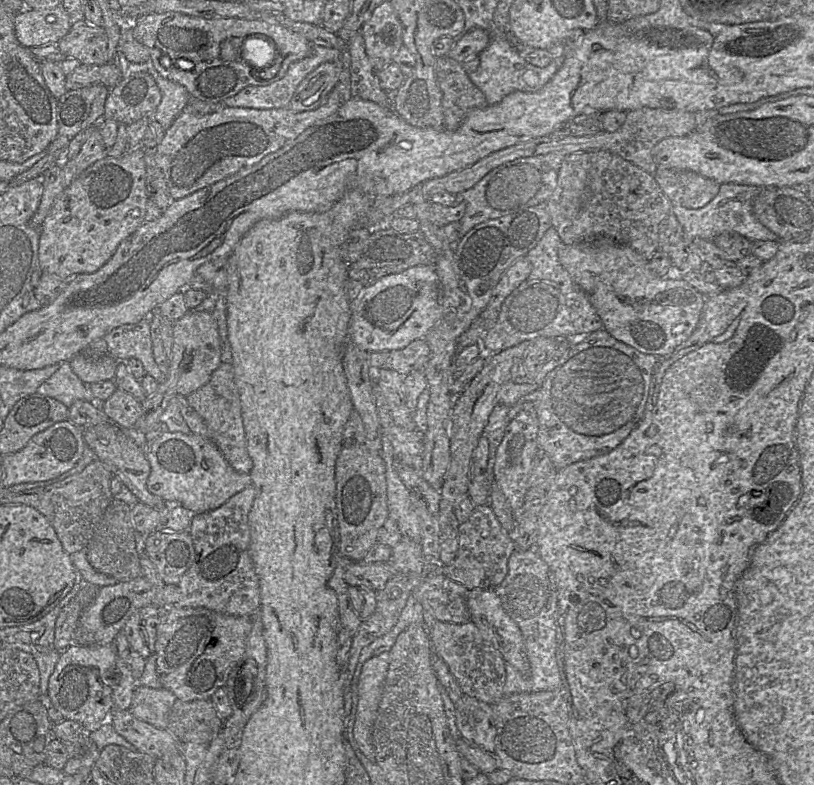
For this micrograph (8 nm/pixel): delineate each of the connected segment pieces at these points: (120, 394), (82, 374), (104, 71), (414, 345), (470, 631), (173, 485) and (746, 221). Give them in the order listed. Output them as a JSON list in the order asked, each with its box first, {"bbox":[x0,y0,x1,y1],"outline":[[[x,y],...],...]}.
[{"bbox":[102,388,142,430],"outline":[[[117,388],[102,404],[102,410],[111,421],[125,430],[134,430],[142,412],[142,403],[131,394]]]},{"bbox":[70,353,118,385],"outline":[[[78,353],[70,360],[73,372],[87,385],[113,380],[117,364],[118,361],[109,354],[98,358],[89,358]]]},{"bbox":[65,62,123,90],"outline":[[[116,62],[105,65],[80,64],[72,73],[65,76],[67,90],[76,90],[94,84],[103,84],[112,89],[123,76]]]},{"bbox":[385,339,430,377],"outline":[[[417,339],[403,349],[390,351],[385,368],[405,377],[412,371],[423,370],[429,355],[430,348],[425,339]]]},{"bbox":[427,620,506,705],"outline":[[[435,620],[427,632],[432,647],[449,667],[462,693],[489,705],[502,699],[506,662],[501,653],[482,637],[473,622],[456,624]]]},{"bbox":[145,432,250,513],"outline":[[[165,432],[145,449],[151,466],[147,489],[167,504],[180,504],[192,513],[214,510],[250,485],[249,473],[235,471],[212,440],[181,432]]]},{"bbox":[672,184,778,241],"outline":[[[721,184],[718,194],[704,207],[688,209],[672,206],[672,212],[683,228],[684,238],[690,241],[704,239],[713,241],[722,233],[737,233],[754,241],[777,241],[778,237],[759,222],[753,212],[754,199],[762,188],[743,184]]]}]

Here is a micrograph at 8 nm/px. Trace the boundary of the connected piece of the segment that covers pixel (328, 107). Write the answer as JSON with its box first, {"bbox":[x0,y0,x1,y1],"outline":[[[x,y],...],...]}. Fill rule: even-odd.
{"bbox":[152,49,351,200],"outline":[[[347,49],[342,50],[342,71],[339,79],[327,96],[326,101],[314,110],[295,112],[288,108],[251,109],[242,107],[224,107],[222,110],[196,115],[187,108],[174,120],[170,128],[165,130],[162,141],[152,152],[156,167],[161,171],[168,193],[172,200],[184,198],[204,187],[223,180],[243,168],[261,161],[266,155],[282,148],[287,142],[295,139],[315,122],[334,114],[340,106],[351,98],[349,55]]]}

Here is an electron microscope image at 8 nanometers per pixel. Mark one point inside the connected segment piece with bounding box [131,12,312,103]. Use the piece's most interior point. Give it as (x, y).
(191, 45)

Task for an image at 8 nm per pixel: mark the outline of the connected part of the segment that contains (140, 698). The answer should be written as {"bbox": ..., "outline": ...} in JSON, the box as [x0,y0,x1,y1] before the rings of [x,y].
{"bbox":[129,686,176,730],"outline":[[[137,686],[129,710],[138,719],[167,730],[169,713],[176,700],[176,696],[167,689]]]}

